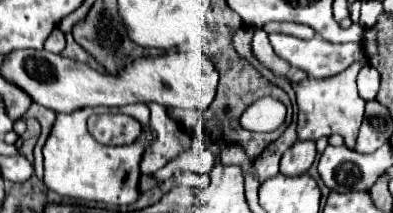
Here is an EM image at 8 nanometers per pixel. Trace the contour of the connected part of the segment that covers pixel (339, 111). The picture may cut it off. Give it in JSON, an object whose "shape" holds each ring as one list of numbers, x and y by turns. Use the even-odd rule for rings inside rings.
{"shape":[[367,57,353,63,353,67,349,67,341,75,335,75,329,79,307,77,299,85,295,85,297,105,299,105,299,121,297,121,299,139,319,139,323,135,329,137,329,135,339,133,345,137,347,147,355,149,357,131,361,127,363,113,365,113,365,101,357,93,355,79,357,79,357,73,361,71,363,65,367,65]]}

